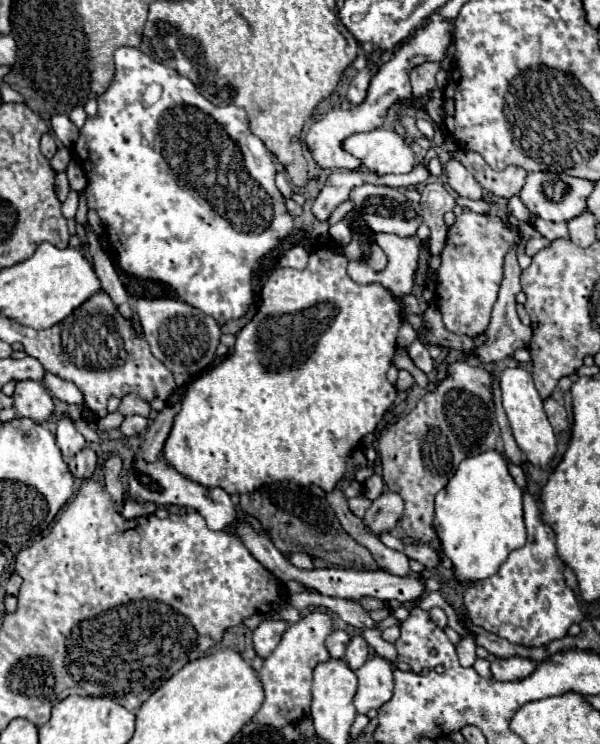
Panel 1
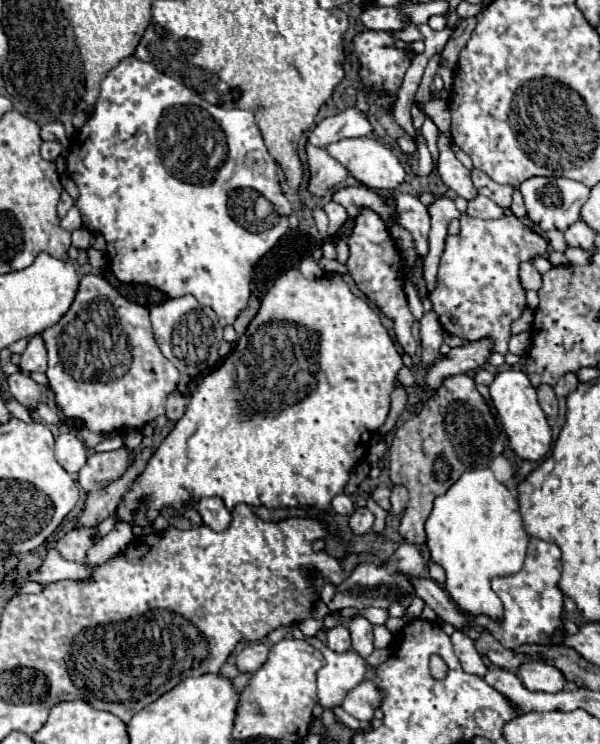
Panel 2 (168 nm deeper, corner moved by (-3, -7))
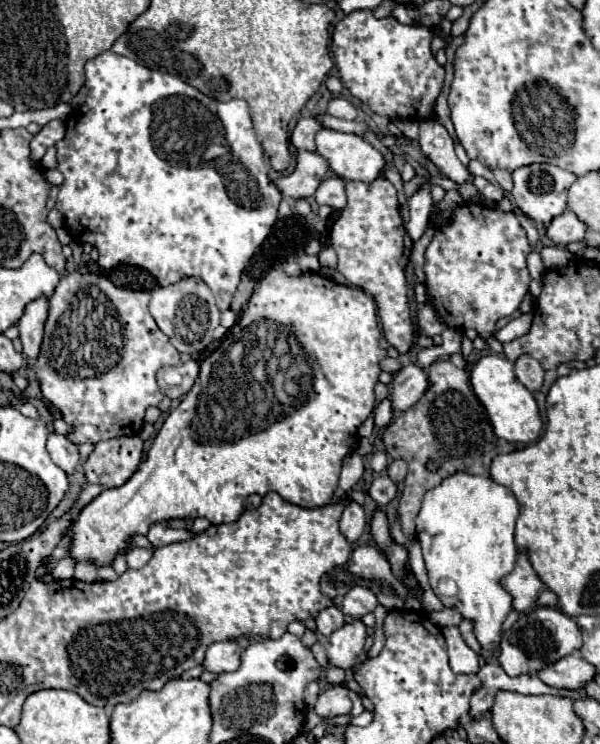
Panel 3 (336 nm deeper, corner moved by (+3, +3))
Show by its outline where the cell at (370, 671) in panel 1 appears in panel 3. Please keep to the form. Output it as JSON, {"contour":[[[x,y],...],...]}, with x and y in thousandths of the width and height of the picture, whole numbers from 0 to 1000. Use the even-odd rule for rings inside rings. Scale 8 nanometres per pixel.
{"contour":[[[562,921],[562,923],[548,923],[542,931],[535,931],[525,942],[522,956],[532,964],[558,964],[558,961],[572,961],[572,958],[585,958],[588,942],[578,934],[578,926]]]}

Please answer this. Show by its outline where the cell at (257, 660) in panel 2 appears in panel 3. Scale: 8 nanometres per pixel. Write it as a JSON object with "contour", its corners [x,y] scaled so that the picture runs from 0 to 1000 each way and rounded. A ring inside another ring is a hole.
{"contour":[[[368,862],[345,870],[335,894],[342,902],[368,907],[395,899],[395,894],[402,891],[398,883],[402,883],[402,870],[392,862]]]}

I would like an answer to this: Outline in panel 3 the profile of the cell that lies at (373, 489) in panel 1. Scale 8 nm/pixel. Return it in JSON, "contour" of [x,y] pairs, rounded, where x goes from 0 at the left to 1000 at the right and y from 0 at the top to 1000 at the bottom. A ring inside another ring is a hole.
{"contour":[[[645,638],[628,641],[622,647],[622,652],[615,655],[615,665],[628,679],[645,679],[658,665],[662,665],[662,652],[655,644],[648,644]]]}

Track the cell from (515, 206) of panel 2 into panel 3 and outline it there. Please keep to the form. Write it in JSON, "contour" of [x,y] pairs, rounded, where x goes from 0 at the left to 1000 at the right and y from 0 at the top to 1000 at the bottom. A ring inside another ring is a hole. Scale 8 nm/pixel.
{"contour":[[[818,227],[822,230],[822,238],[825,238],[825,243],[848,259],[852,257],[852,251],[855,251],[855,243],[852,243],[852,233],[845,233],[845,230],[835,230],[835,227]]]}

